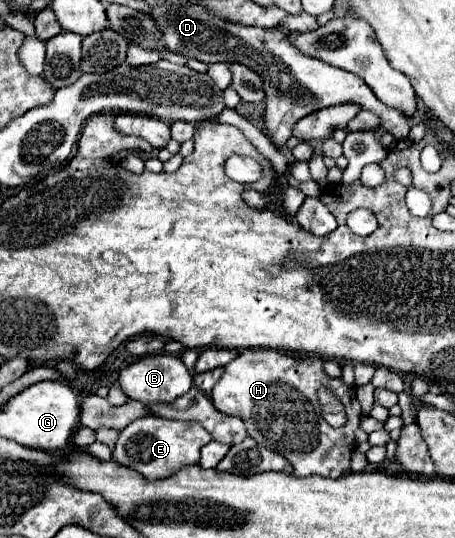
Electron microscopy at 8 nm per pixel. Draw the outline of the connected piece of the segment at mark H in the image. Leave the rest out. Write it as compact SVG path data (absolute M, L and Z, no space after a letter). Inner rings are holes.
M277 349L241 351L225 365L221 379L211 391L211 401L221 413L241 417L247 423L249 437L259 445L291 461L297 477L339 477L349 469L355 449L353 433L361 421L361 407L355 399L355 389L345 385L341 377L331 379L323 371L323 359L319 357L297 357ZM321 385L339 387L339 399L349 417L345 427L335 429L323 419L317 401L317 387Z

